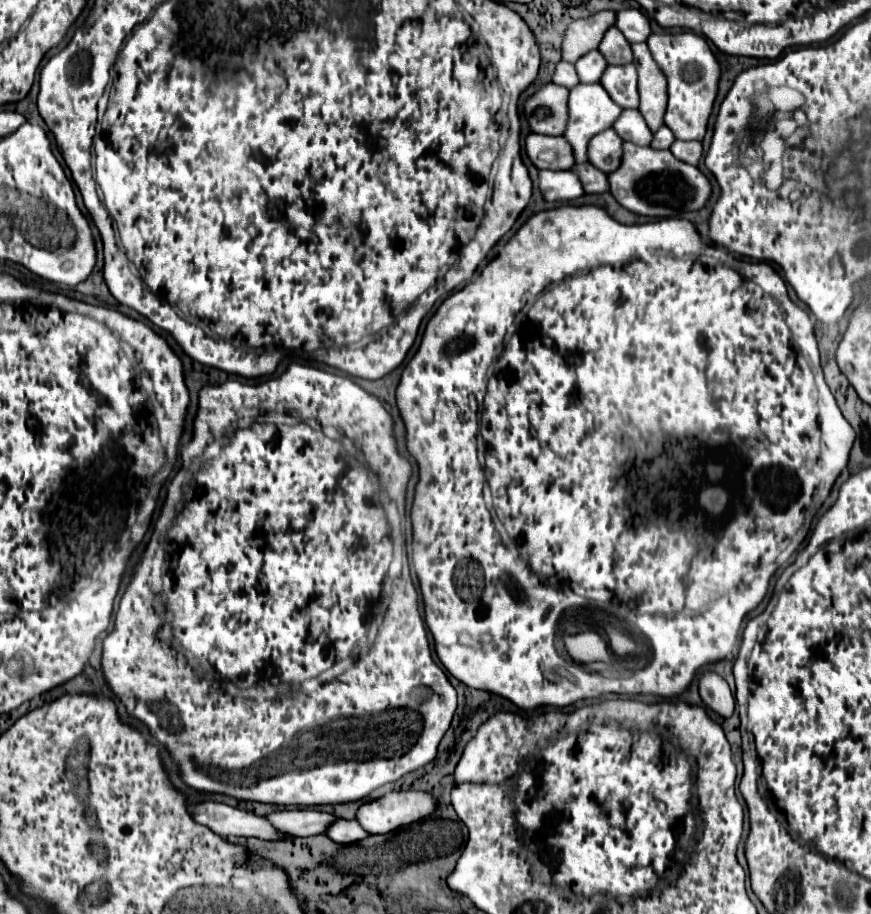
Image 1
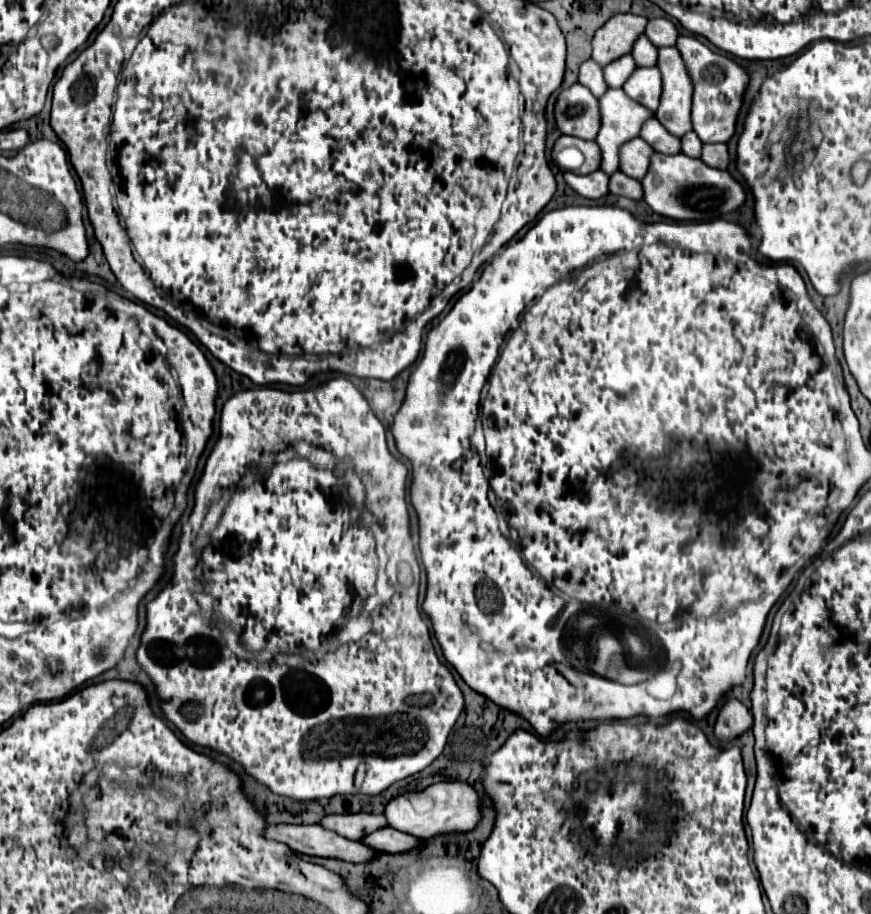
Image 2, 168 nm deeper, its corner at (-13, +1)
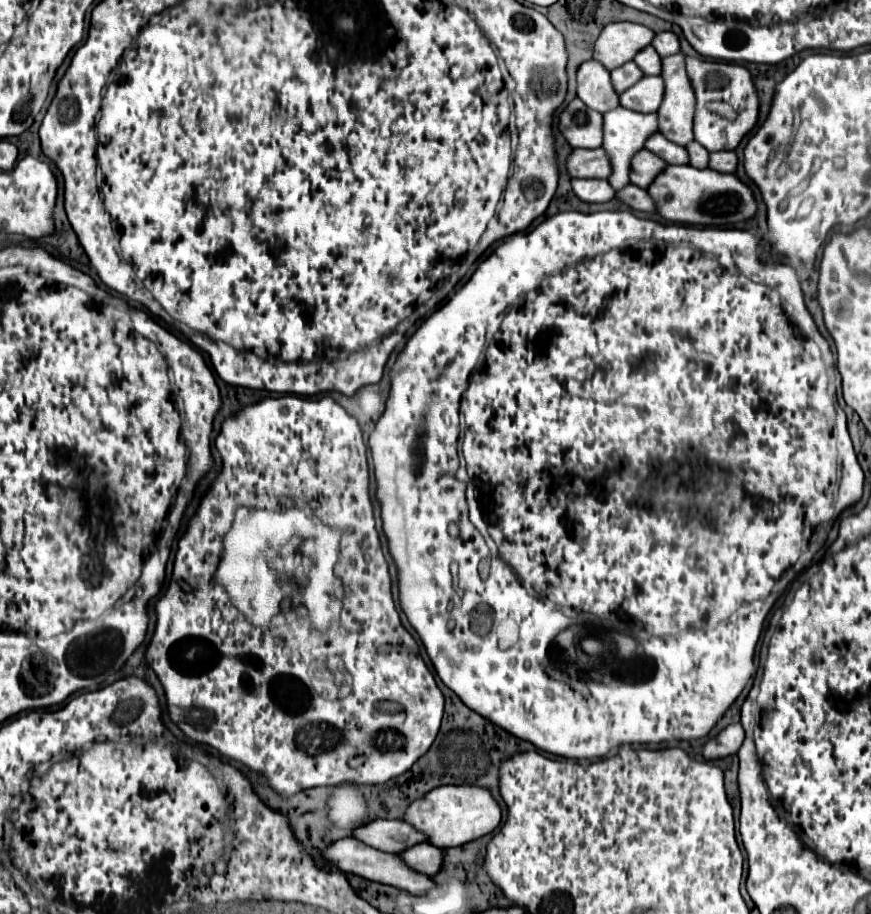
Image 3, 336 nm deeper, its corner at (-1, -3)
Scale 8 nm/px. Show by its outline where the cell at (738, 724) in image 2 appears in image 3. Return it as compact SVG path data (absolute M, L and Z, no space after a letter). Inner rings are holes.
M729 723L719 735L715 735L703 745L703 757L711 761L711 759L733 755L741 747L743 739L745 739L745 731L741 723Z

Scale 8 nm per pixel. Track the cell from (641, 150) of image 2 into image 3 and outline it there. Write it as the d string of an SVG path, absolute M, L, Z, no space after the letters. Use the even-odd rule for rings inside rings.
M641 149L635 153L635 157L631 159L631 183L645 189L653 175L657 175L657 171L661 171L661 167L665 167L667 163L661 161L657 155L653 155L647 149Z

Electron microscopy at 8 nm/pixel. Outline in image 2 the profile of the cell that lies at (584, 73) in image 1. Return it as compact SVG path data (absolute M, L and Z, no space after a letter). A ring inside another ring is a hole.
M623 55L605 67L605 81L609 87L623 87L623 83L635 69L637 69L635 59L631 55Z

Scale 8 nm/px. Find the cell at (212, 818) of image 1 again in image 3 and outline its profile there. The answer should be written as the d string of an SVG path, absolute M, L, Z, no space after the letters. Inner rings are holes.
M353 837L329 843L327 847L323 847L321 855L323 855L323 859L335 863L343 873L355 873L355 875L365 877L369 881L389 883L389 885L393 885L397 889L403 889L403 891L409 891L409 893L415 893L415 895L417 895L417 891L427 891L429 887L433 887L433 883L429 883L427 875L421 875L421 873L417 873L413 869L407 869L405 863L401 863L401 859L397 855L377 851L373 847L365 847L365 843L361 843L361 841L353 839Z

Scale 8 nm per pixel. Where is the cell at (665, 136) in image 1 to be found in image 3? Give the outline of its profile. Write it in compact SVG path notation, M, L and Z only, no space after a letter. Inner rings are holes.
M691 141L689 145L685 145L685 149L689 153L689 165L693 165L697 169L705 169L707 167L709 153L705 151L705 147L701 147L697 141Z

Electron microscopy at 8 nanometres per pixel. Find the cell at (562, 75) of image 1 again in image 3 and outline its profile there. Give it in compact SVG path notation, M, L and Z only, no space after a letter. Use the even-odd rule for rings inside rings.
M593 59L585 61L577 71L577 95L587 107L597 109L599 113L619 105L619 95L613 91L609 71Z

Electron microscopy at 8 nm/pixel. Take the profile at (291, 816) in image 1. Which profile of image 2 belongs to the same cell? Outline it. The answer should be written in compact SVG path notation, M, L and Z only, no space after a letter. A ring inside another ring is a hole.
M355 813L355 815L327 815L321 819L325 829L331 829L347 839L363 839L365 835L387 827L385 815L371 815L371 813Z

